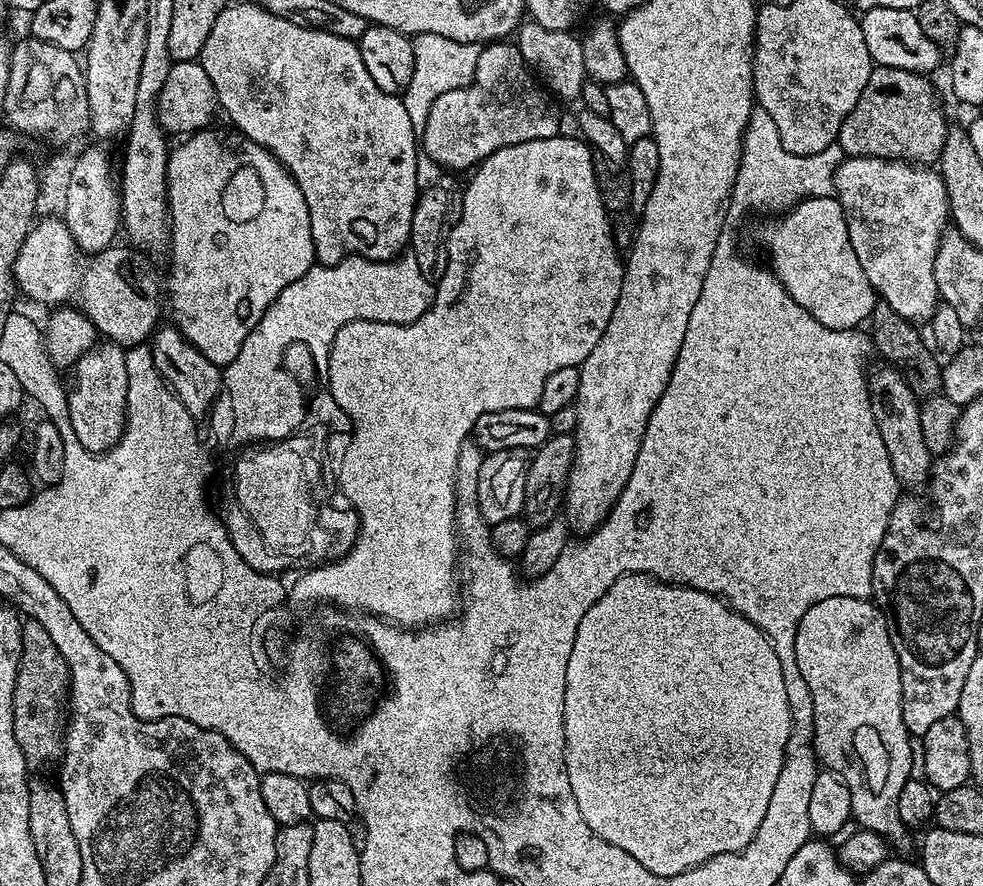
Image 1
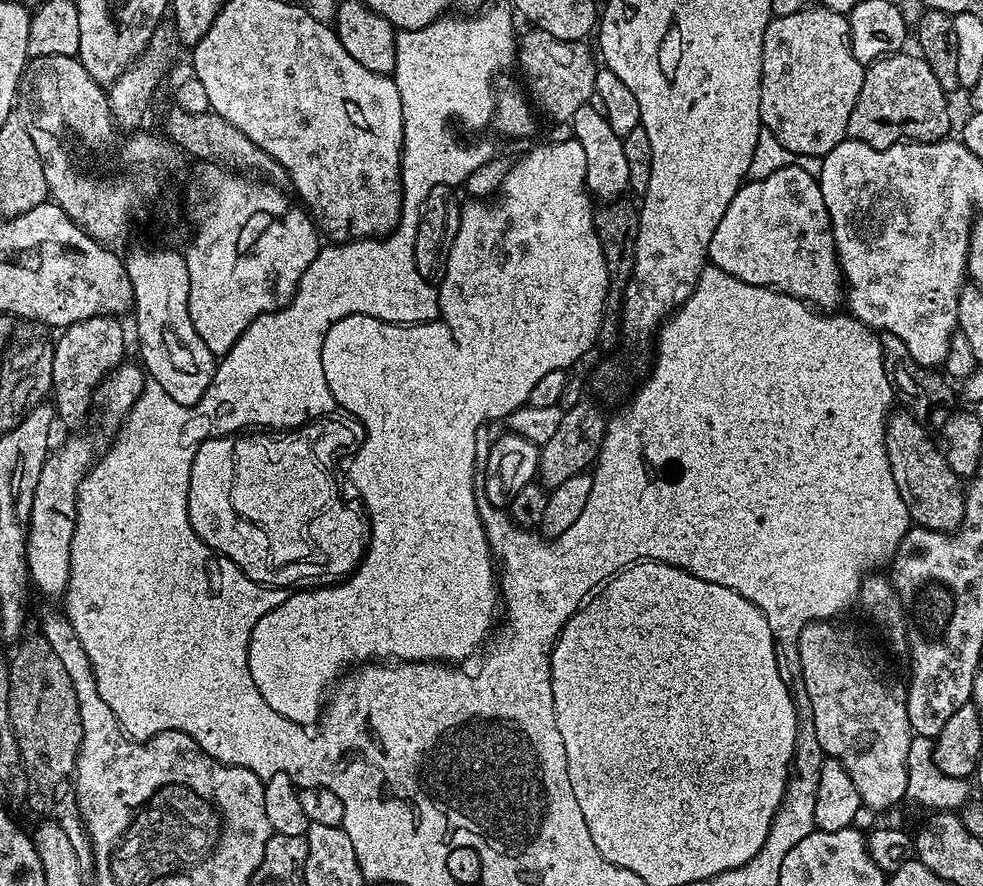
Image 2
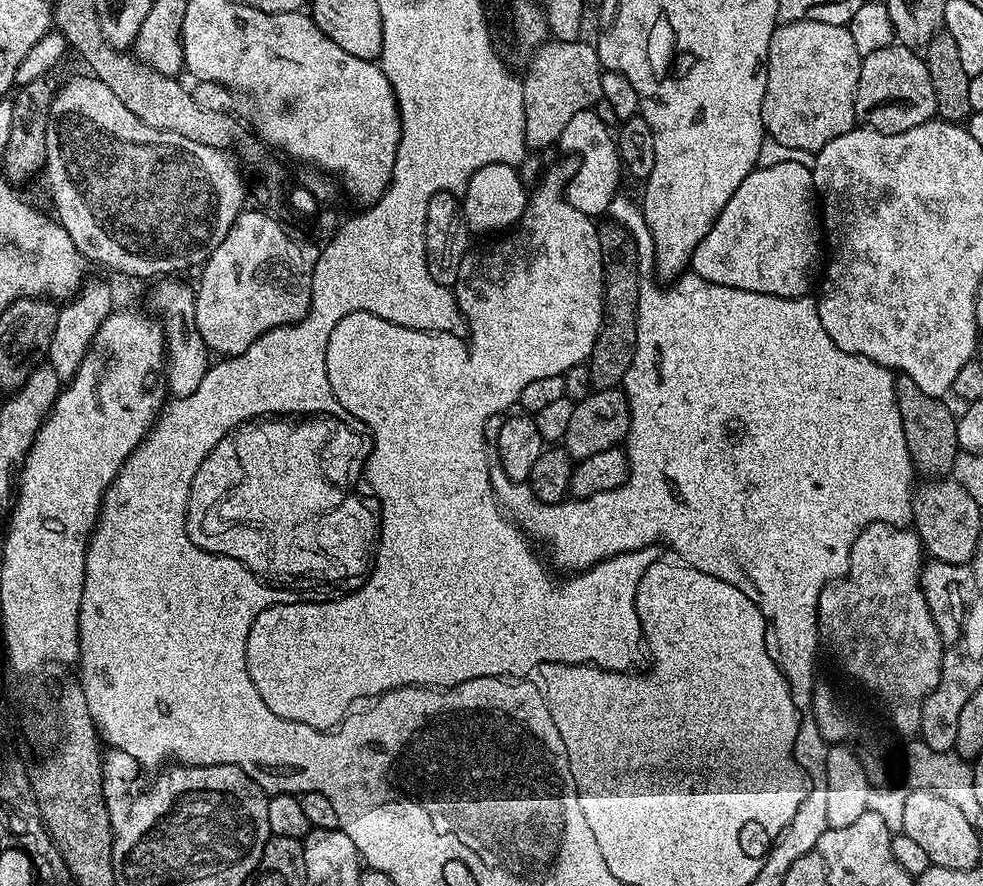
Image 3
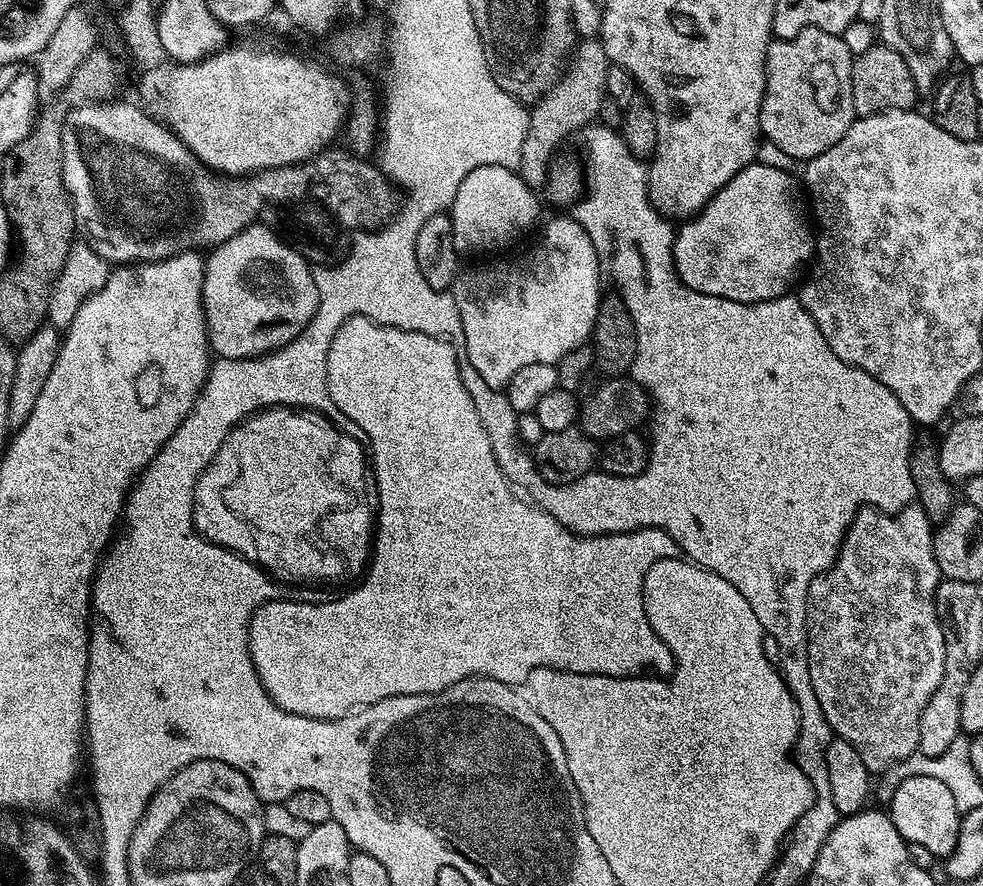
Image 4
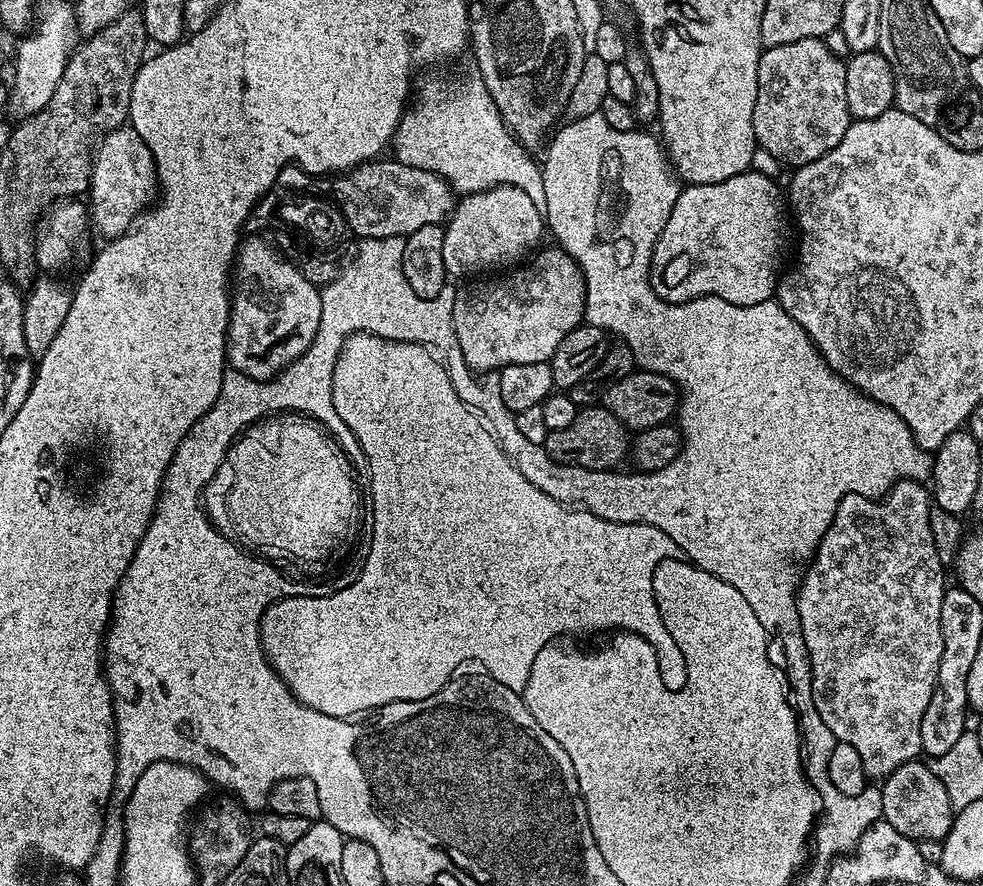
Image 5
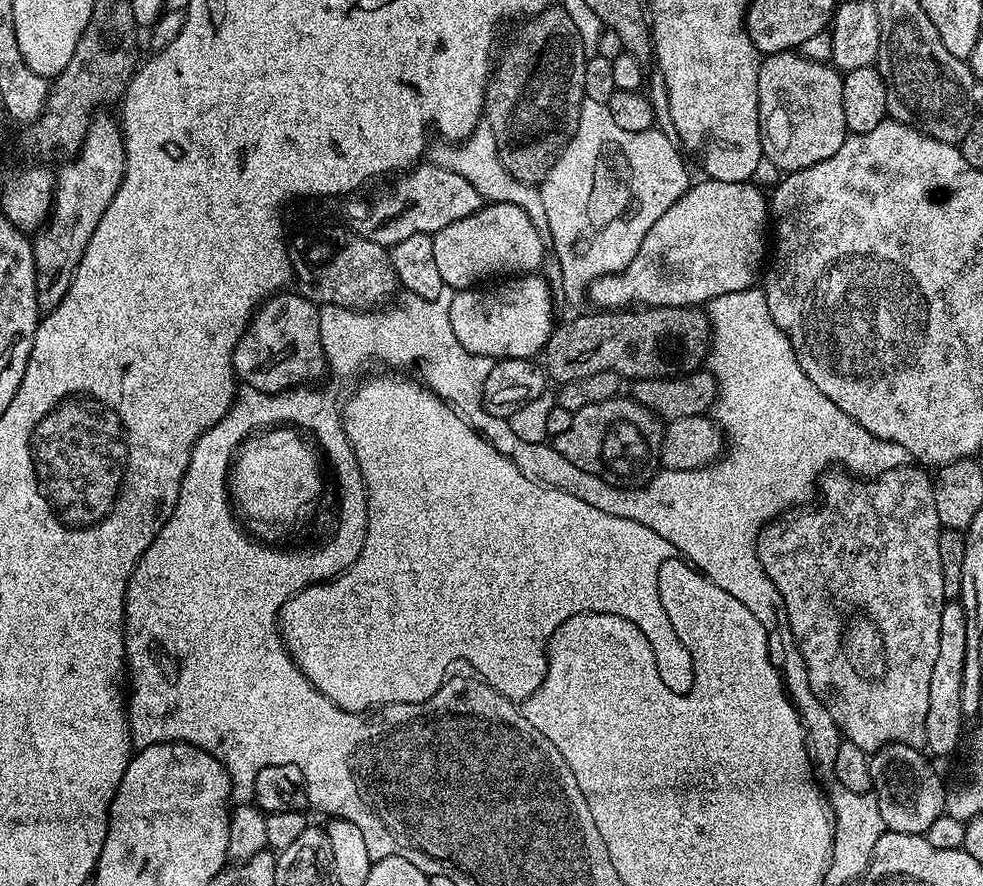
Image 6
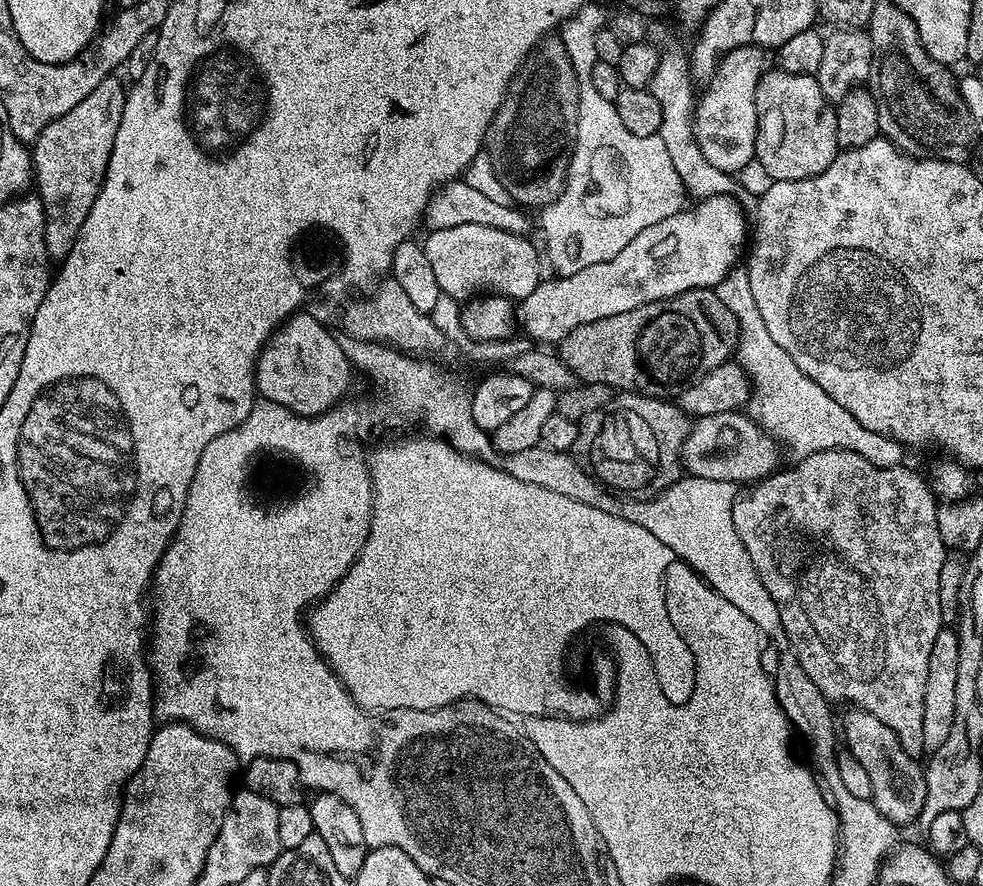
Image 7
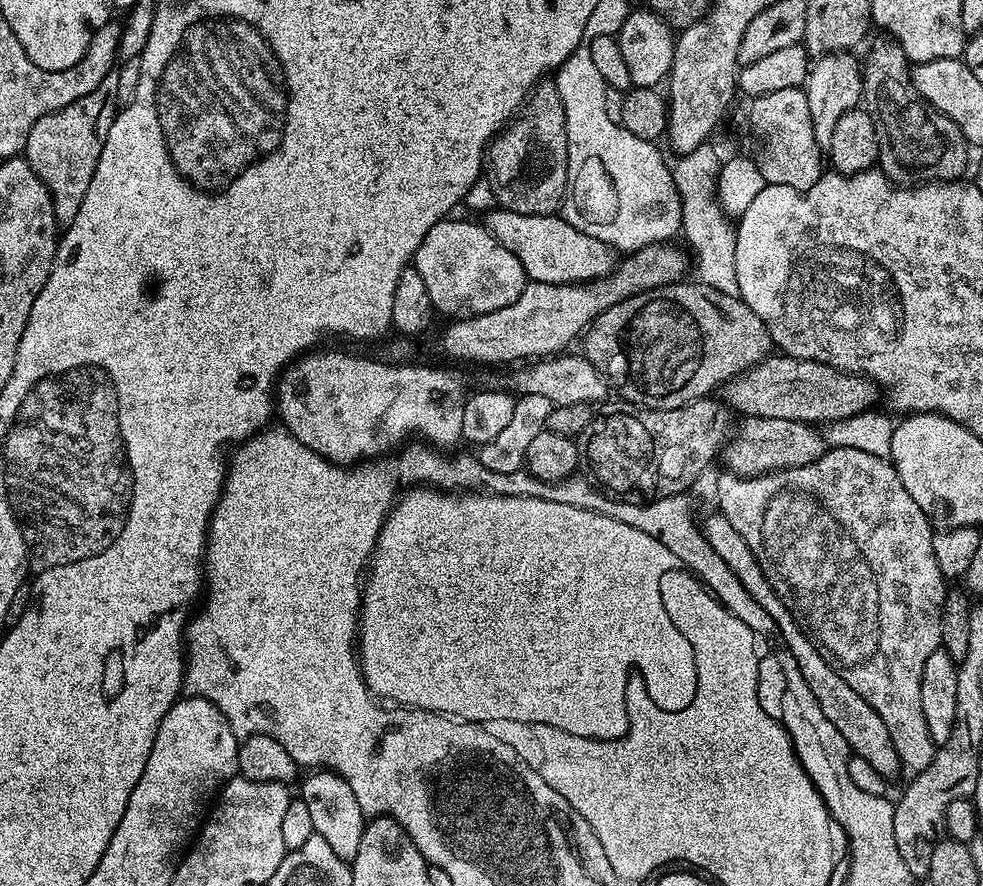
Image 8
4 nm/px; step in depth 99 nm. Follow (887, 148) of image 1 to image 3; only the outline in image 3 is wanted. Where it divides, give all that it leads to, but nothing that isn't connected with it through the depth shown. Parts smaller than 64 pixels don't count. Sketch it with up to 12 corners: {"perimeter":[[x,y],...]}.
{"perimeter":[[919,51],[861,59],[856,118],[898,134],[936,115]]}

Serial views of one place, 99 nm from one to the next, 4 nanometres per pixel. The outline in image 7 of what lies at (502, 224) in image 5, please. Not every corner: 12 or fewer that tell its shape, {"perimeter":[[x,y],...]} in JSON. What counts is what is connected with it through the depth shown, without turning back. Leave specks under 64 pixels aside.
{"perimeter":[[450,226],[423,241],[441,293],[525,300],[540,284],[528,236]]}

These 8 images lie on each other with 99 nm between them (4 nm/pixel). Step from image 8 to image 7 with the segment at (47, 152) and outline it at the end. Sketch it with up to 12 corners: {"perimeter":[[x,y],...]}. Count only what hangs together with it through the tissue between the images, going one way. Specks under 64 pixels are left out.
{"perimeter":[[116,78],[31,145],[49,261],[98,198],[125,85]]}

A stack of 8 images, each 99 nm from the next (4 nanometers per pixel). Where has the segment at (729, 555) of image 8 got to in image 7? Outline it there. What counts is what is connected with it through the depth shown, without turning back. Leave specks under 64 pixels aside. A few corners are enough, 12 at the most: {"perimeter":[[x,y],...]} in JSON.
{"perimeter":[[855,706],[839,717],[847,751],[894,826],[917,823],[925,765]]}

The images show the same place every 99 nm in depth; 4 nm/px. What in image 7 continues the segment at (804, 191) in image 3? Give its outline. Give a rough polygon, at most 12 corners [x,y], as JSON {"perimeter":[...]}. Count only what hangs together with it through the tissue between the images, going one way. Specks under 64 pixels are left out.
{"perimeter":[[735,195],[646,226],[518,304],[540,346],[715,289],[750,236]]}

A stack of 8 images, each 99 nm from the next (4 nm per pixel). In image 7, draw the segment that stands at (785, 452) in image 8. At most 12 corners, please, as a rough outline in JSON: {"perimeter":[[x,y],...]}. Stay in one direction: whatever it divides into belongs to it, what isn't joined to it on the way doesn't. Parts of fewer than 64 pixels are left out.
{"perimeter":[[743,411],[701,416],[680,451],[687,475],[748,486],[782,448]]}

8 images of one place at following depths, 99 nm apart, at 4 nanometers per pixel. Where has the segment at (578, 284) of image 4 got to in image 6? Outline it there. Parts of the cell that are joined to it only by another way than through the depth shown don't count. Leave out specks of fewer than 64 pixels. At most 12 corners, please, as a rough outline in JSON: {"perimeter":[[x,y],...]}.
{"perimeter":[[525,274],[452,297],[454,338],[494,362],[539,357],[552,292]]}

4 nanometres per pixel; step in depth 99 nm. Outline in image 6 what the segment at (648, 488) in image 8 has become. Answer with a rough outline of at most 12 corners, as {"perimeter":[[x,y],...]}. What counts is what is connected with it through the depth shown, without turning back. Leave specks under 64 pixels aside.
{"perimeter":[[631,398],[582,406],[554,437],[611,484],[648,483],[664,424]]}

